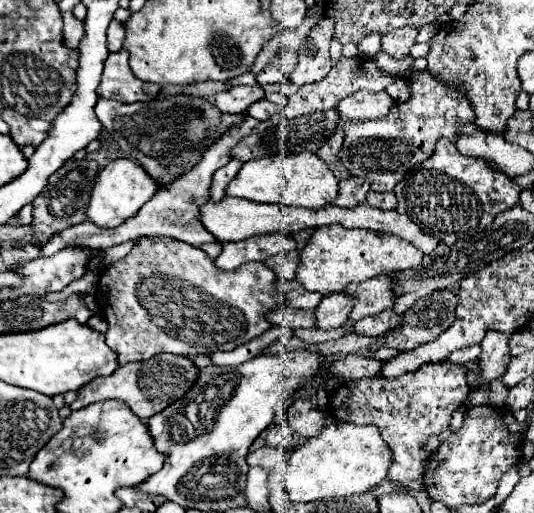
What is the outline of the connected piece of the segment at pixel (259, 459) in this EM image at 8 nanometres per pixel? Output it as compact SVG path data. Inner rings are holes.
M264 445L264 447L260 447L248 455L248 465L260 465L262 469L268 471L276 465L282 465L284 459L286 459L286 455L280 449L272 449L272 447Z

